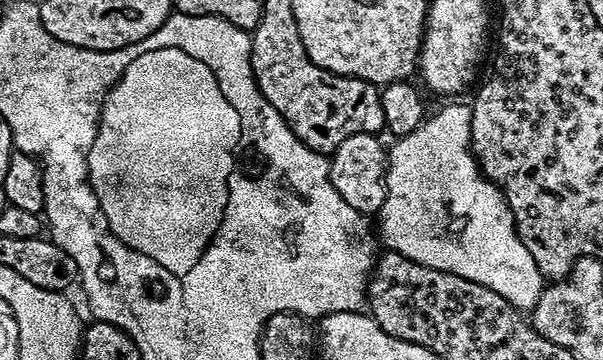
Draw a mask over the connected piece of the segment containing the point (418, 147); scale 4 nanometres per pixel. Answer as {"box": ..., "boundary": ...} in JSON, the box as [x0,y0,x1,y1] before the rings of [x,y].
{"box":[378,105,546,312],"boundary":[[[471,105],[444,106],[437,114],[429,113],[425,117],[423,124],[418,128],[414,128],[414,132],[410,132],[401,138],[396,138],[393,143],[393,146],[390,146],[390,149],[387,151],[387,194],[385,196],[385,202],[382,204],[378,213],[378,220],[380,220],[381,226],[380,234],[384,237],[385,247],[388,250],[396,250],[402,256],[406,256],[423,266],[429,266],[442,272],[450,272],[454,276],[462,276],[466,280],[474,280],[474,284],[482,284],[486,288],[498,292],[498,296],[502,296],[511,306],[516,307],[517,310],[521,312],[531,311],[533,304],[540,299],[540,293],[544,290],[546,279],[541,274],[538,264],[534,264],[534,256],[530,256],[526,244],[522,244],[522,240],[516,235],[516,221],[510,212],[508,201],[504,199],[504,193],[497,186],[493,186],[480,173],[480,167],[476,164],[476,155],[472,153]]]}

